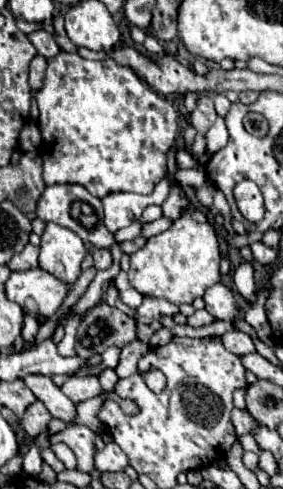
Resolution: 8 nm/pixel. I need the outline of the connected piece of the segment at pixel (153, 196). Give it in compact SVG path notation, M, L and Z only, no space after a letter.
M162 179L156 189L150 195L138 195L138 193L108 193L102 203L104 203L104 225L110 233L128 227L134 223L144 207L148 205L162 205L162 201L168 197L170 185L168 179Z

